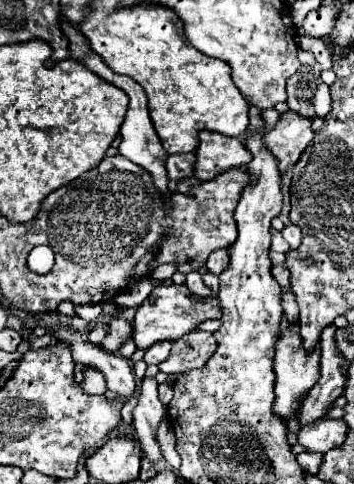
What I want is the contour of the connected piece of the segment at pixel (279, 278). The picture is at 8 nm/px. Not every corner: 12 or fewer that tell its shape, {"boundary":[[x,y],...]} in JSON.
{"boundary":[[284,264],[272,266],[272,276],[282,286],[290,288],[290,272]]}

